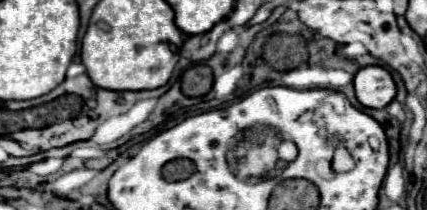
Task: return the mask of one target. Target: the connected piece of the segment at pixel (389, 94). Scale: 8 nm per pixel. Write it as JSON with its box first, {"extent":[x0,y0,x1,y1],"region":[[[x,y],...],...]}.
{"extent":[354,65,396,109],"region":[[[378,65],[362,67],[354,77],[354,89],[358,101],[370,109],[382,109],[396,97],[392,75]]]}

